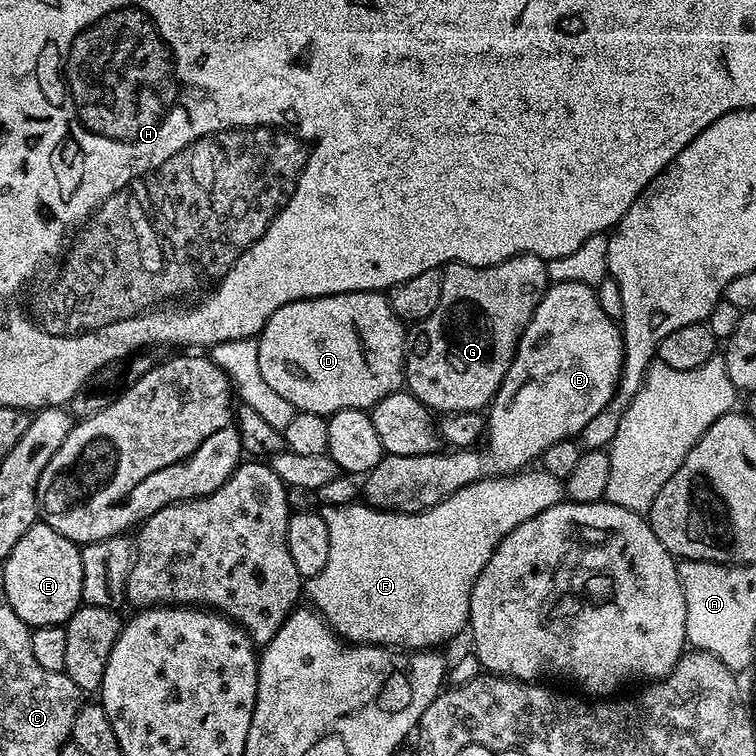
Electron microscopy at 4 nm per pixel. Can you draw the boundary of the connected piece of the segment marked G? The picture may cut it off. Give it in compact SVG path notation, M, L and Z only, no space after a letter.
M515 256L506 262L498 262L494 266L479 268L469 264L446 264L443 269L442 278L442 298L438 298L438 307L430 318L419 320L417 324L411 325L410 331L406 336L406 347L404 350L404 379L407 391L417 397L433 413L447 414L450 412L479 412L487 409L495 398L496 392L502 386L502 378L506 378L506 370L510 370L510 362L514 362L516 357L516 347L534 314L534 310L542 302L545 292L550 287L550 279L547 274L546 262L540 256Z

